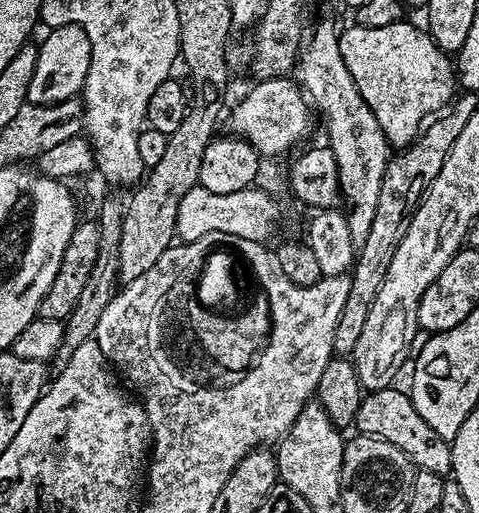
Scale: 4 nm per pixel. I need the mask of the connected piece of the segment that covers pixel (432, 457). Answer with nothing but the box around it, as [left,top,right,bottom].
[356,385,454,476]

